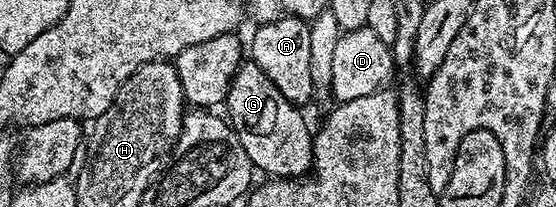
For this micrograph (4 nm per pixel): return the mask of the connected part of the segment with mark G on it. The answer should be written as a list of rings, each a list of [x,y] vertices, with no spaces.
[[[241,63],[228,90],[227,107],[227,122],[236,132],[242,149],[246,149],[246,157],[250,157],[253,168],[260,170],[261,167],[265,176],[277,179],[294,179],[311,172],[313,132],[308,131],[308,123],[300,112],[303,110],[278,93],[278,85],[262,73],[257,63]]]

